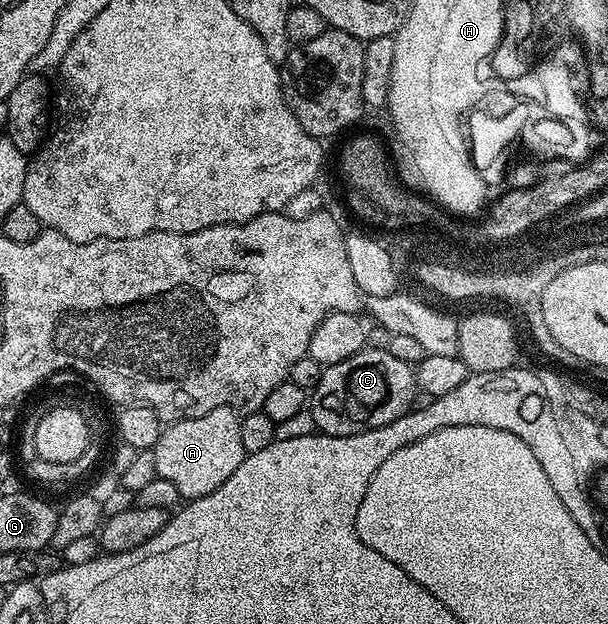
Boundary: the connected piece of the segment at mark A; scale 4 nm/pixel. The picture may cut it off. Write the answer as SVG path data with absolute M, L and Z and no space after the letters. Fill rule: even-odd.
M229 407L212 409L204 417L182 419L169 424L153 449L158 478L172 481L180 489L182 499L199 499L224 485L246 460L244 445L240 442L240 418Z

